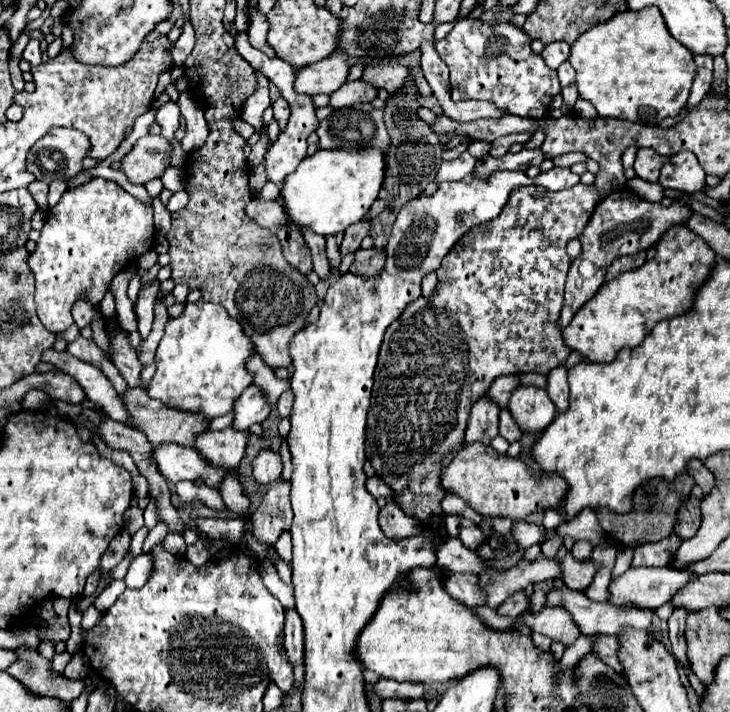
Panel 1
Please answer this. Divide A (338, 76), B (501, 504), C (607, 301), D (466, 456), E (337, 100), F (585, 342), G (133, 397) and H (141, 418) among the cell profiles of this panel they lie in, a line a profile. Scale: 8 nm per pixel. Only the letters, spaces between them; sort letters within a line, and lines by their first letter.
A
B D
C F
E
G H

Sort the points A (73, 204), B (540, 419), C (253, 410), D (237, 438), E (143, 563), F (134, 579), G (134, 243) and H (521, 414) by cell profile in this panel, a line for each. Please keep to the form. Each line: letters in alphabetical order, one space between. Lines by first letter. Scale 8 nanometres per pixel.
A G
B H
C
D
E F

